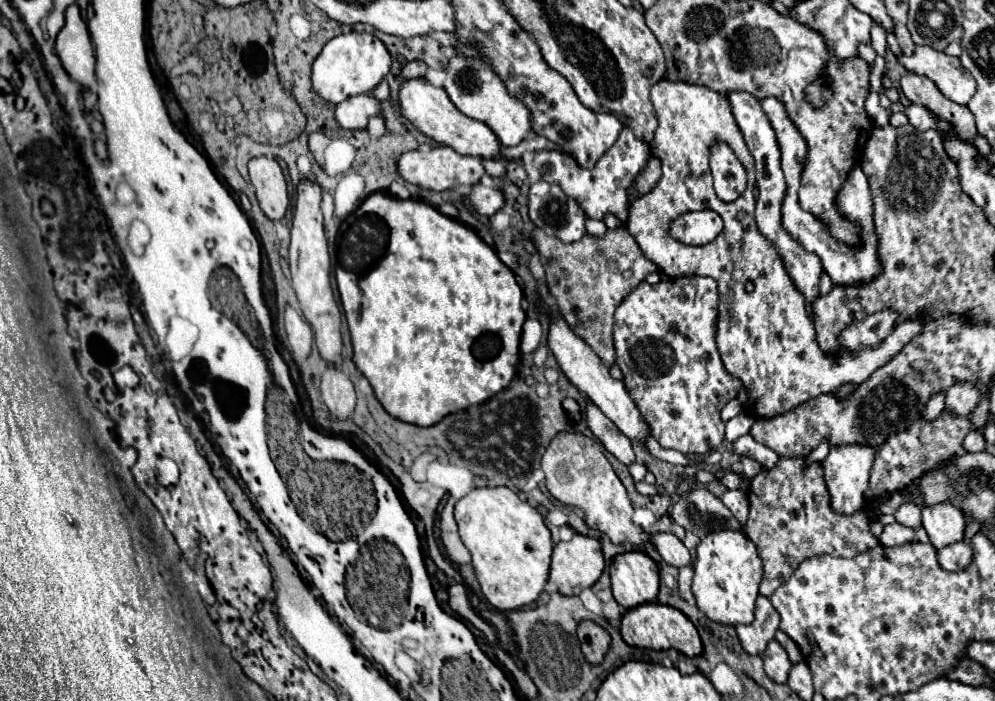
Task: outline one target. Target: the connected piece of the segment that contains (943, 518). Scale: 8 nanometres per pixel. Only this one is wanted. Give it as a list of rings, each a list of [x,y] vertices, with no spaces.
[[[944,501],[922,507],[922,527],[926,529],[930,543],[936,549],[942,549],[964,537],[966,521],[958,507],[954,507],[950,501]]]

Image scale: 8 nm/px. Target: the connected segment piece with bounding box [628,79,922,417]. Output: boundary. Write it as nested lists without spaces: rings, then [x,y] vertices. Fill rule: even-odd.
[[[664,79],[652,85],[650,95],[658,119],[650,151],[662,163],[662,177],[648,195],[632,203],[628,231],[634,235],[644,255],[654,261],[664,275],[704,275],[718,281],[718,351],[726,371],[738,377],[748,389],[748,403],[756,417],[774,417],[792,411],[818,395],[836,391],[844,383],[864,383],[878,367],[888,363],[912,337],[920,333],[922,321],[904,321],[896,327],[892,339],[888,339],[880,351],[864,351],[864,355],[856,355],[856,359],[828,359],[828,355],[816,347],[804,295],[800,295],[798,287],[792,283],[774,243],[768,243],[756,227],[754,159],[748,153],[728,101],[708,87],[664,83]],[[698,133],[710,133],[708,145],[718,141],[728,143],[744,165],[748,185],[736,201],[718,201],[708,167],[708,147],[698,147]],[[702,209],[716,211],[724,221],[724,231],[712,243],[700,247],[684,245],[678,239],[672,239],[670,223],[688,211]]]

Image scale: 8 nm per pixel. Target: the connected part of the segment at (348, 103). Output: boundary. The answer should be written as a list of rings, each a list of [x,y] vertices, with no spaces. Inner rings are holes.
[[[354,95],[336,107],[336,119],[344,129],[366,129],[370,117],[380,117],[382,107],[374,95]]]

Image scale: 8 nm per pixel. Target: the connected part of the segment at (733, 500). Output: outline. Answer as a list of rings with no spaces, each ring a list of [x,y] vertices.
[[[734,489],[734,491],[726,491],[720,499],[730,509],[732,517],[738,519],[744,525],[746,517],[748,517],[748,497],[746,497],[746,493],[740,491],[740,489]]]

